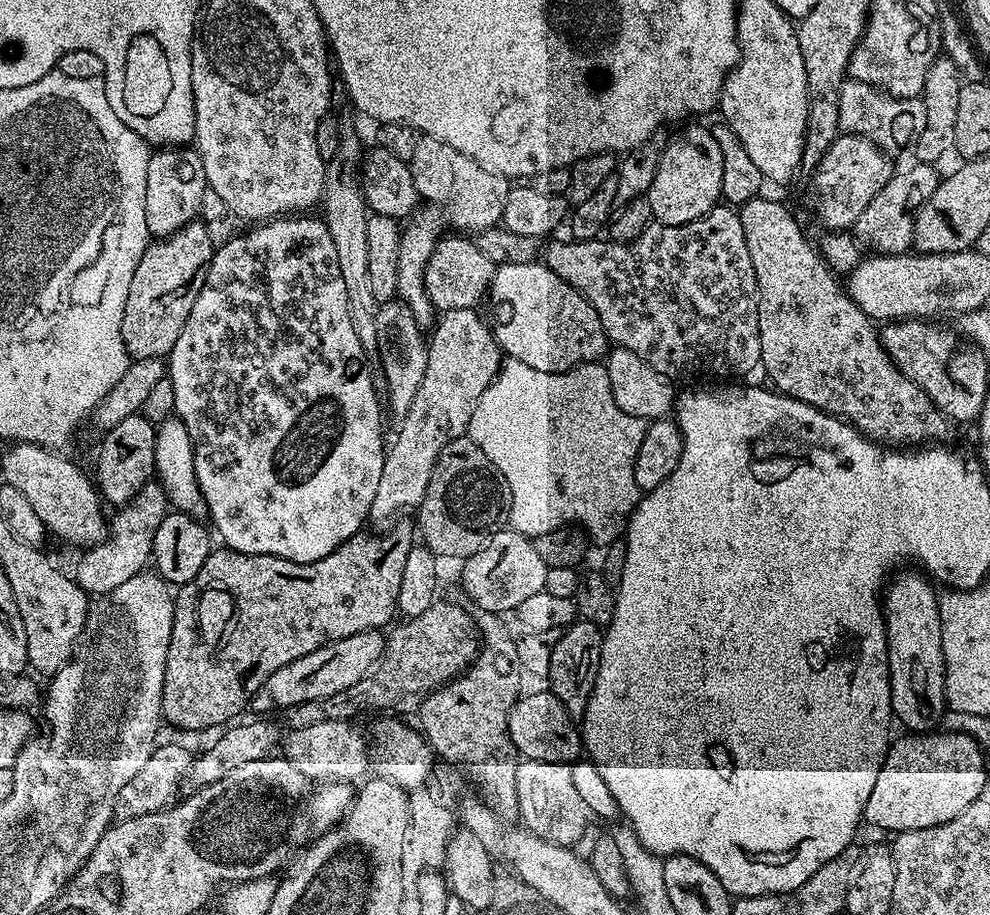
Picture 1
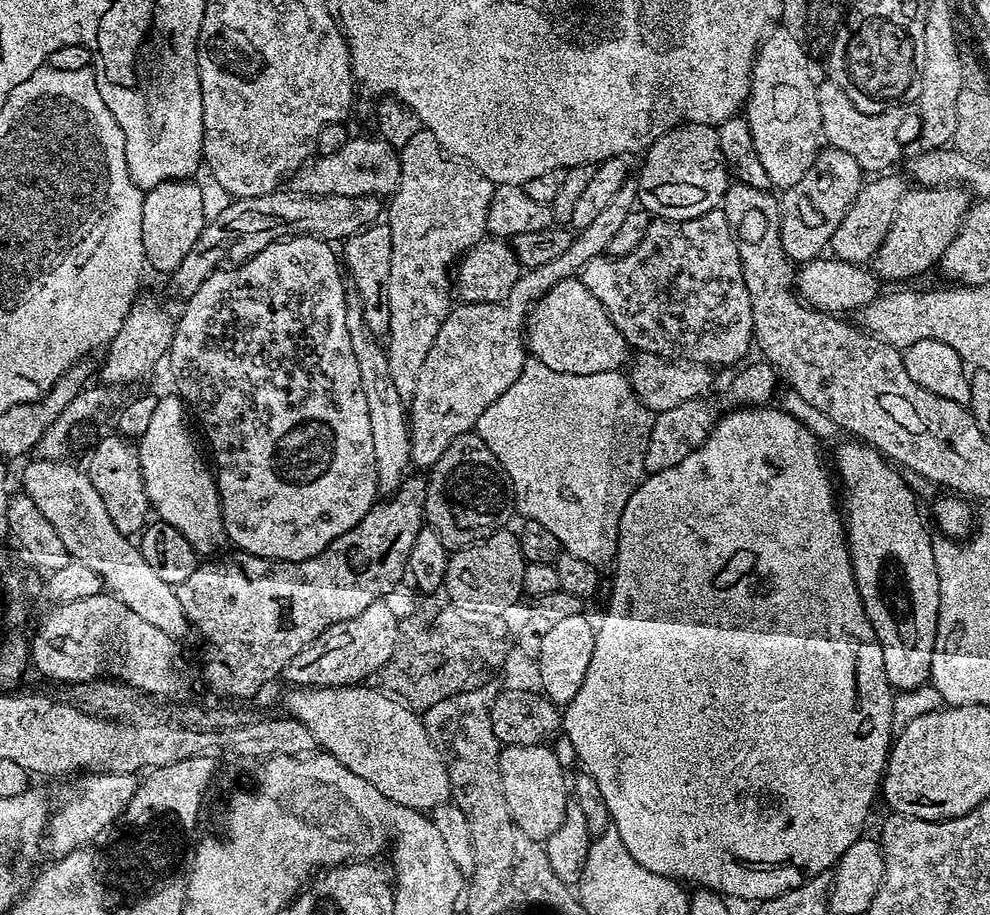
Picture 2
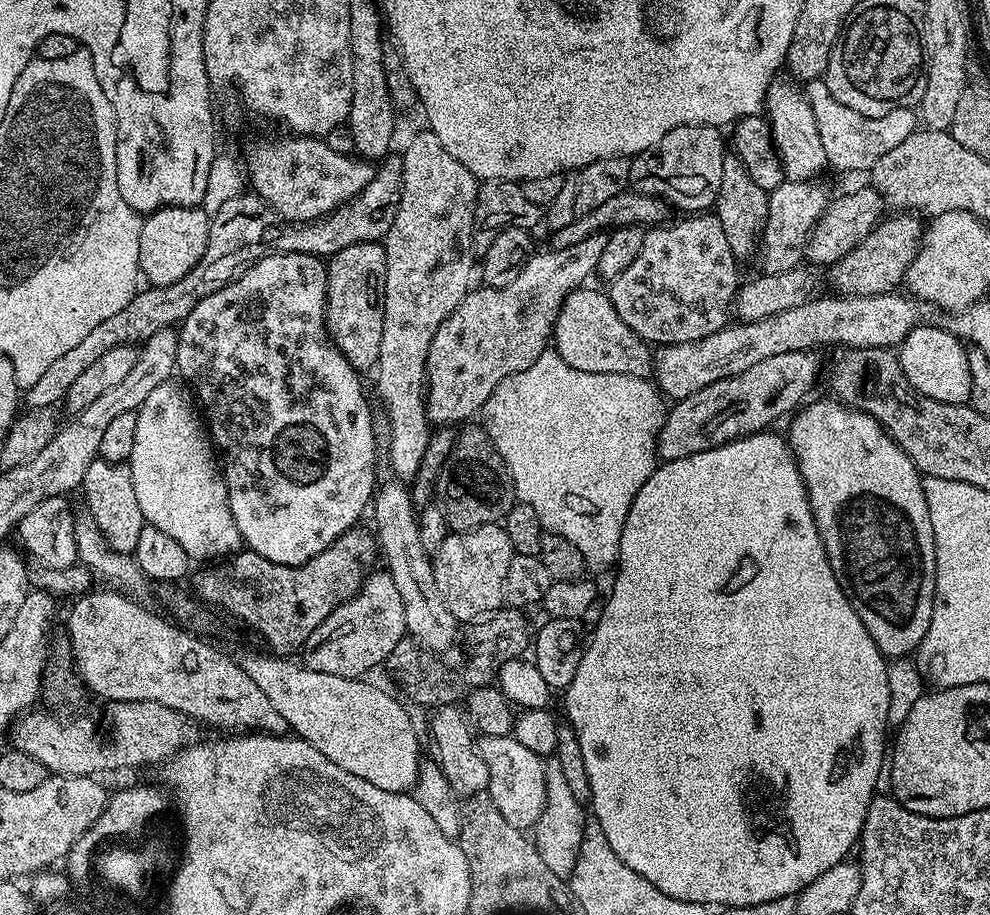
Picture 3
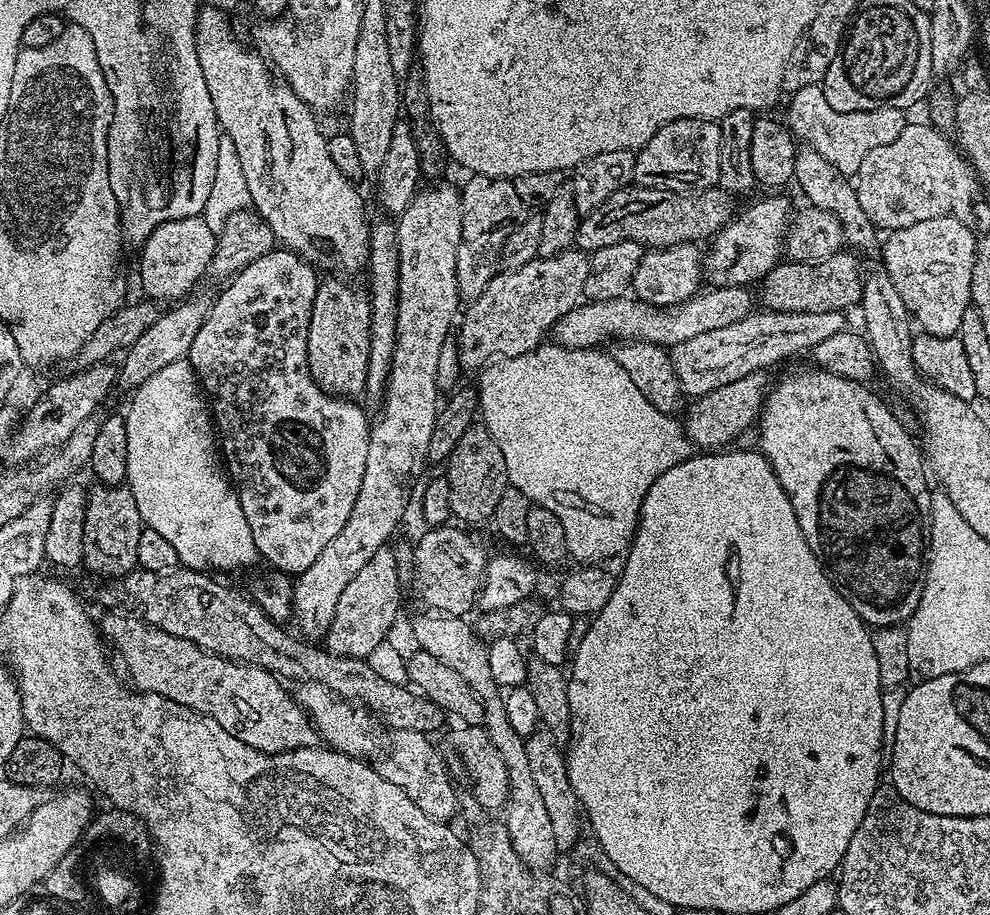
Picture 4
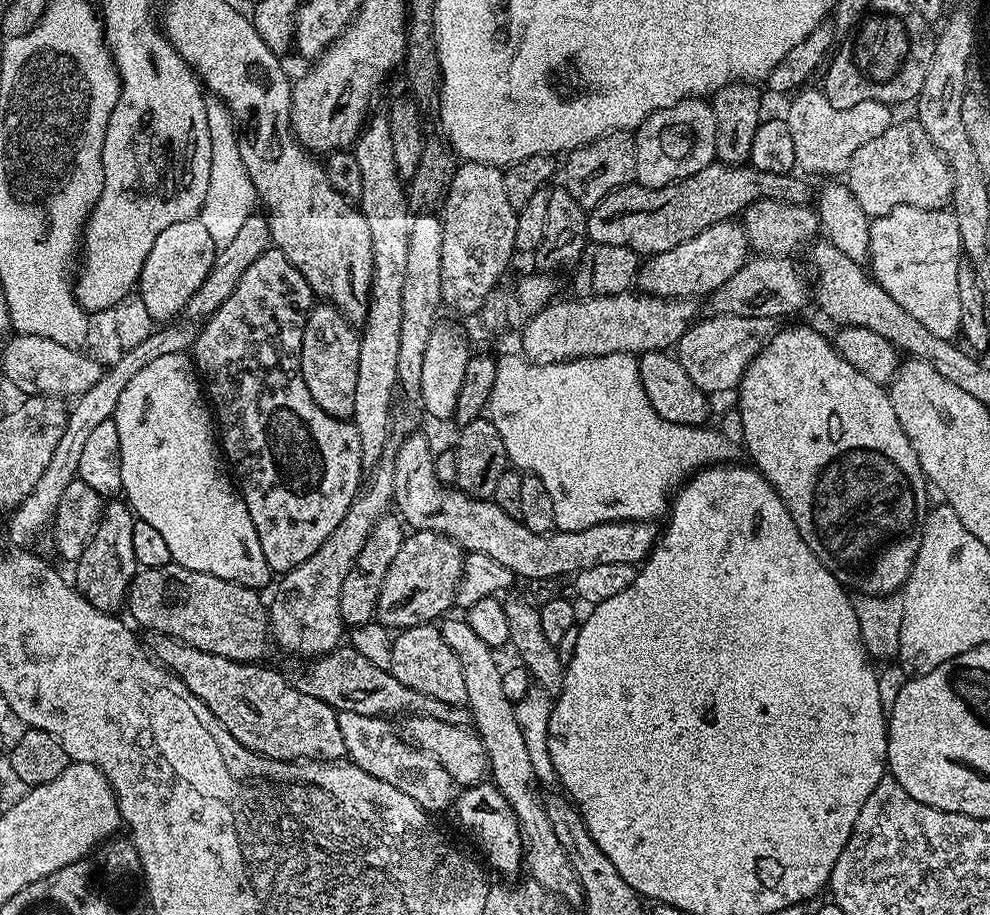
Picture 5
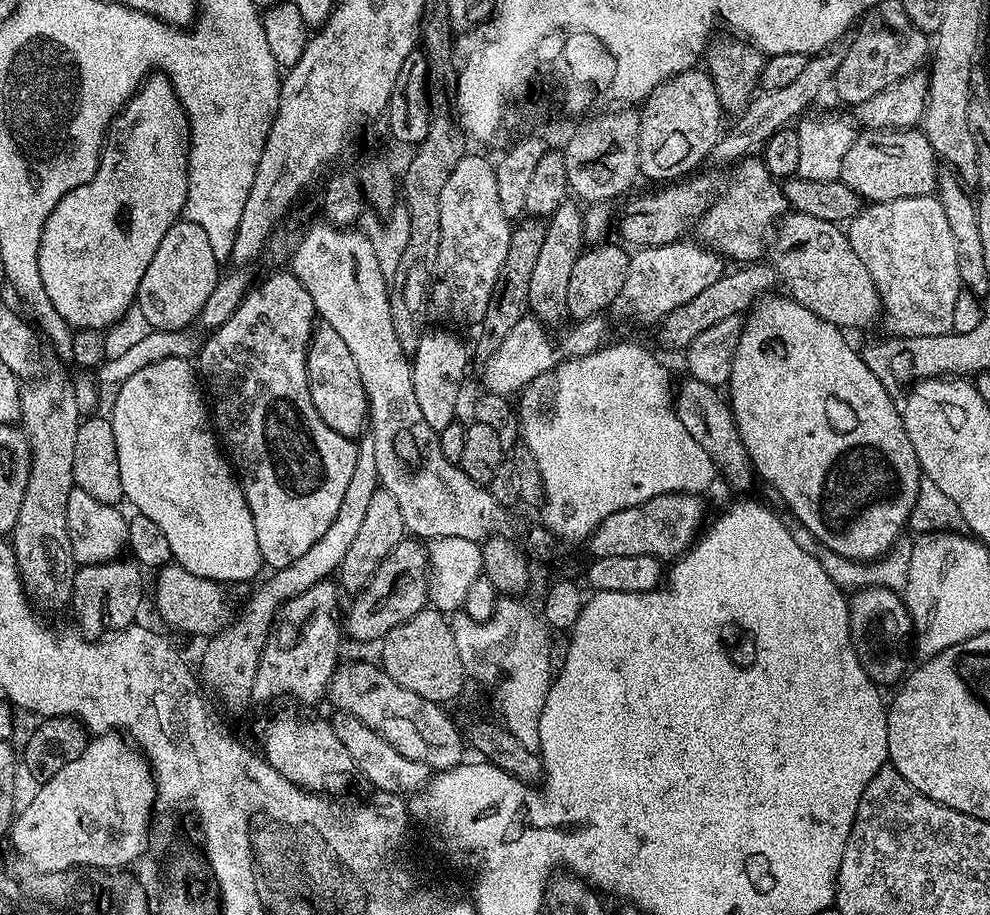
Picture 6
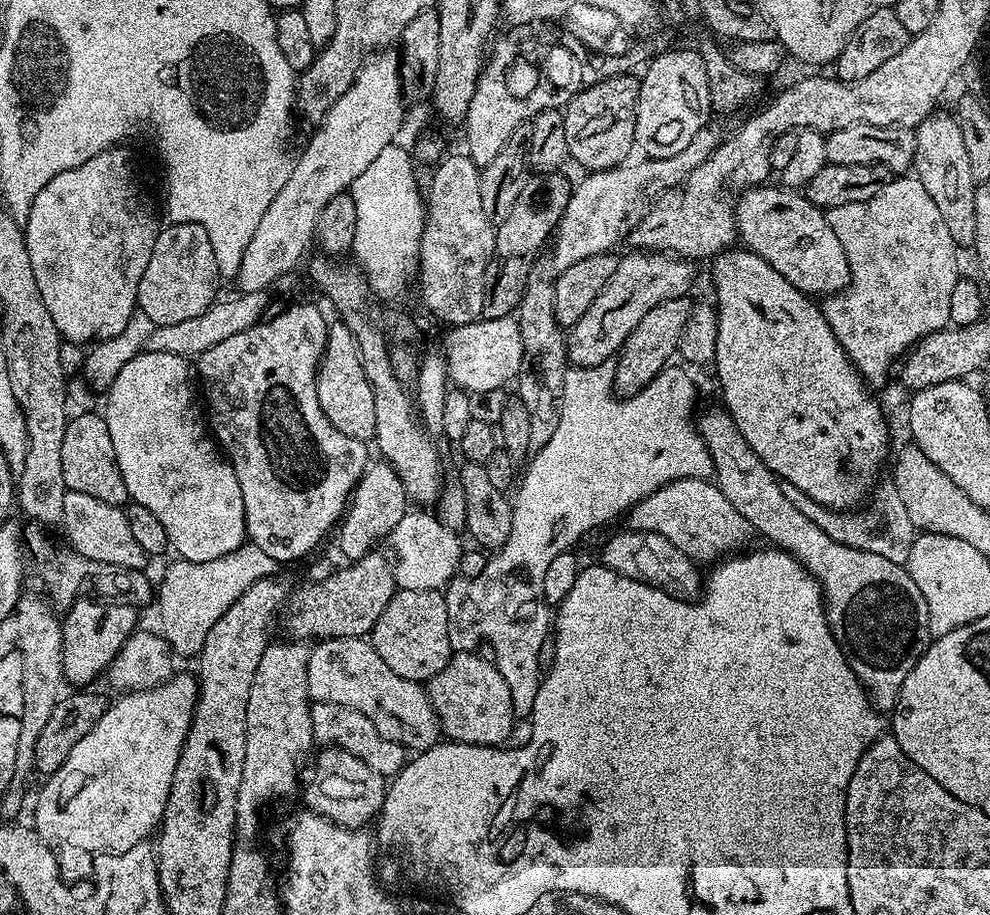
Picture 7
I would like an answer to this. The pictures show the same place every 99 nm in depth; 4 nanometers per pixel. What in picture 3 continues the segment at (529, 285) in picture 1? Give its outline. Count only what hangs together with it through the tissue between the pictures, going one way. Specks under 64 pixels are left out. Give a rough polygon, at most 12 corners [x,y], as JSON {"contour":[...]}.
{"contour":[[603,291],[562,302],[554,351],[574,370],[648,378],[653,349]]}

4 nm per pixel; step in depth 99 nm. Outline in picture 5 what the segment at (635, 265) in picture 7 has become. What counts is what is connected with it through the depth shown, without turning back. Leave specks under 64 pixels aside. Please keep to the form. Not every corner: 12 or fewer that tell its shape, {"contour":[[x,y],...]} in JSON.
{"contour":[[720,221],[640,265],[641,293],[708,298],[749,259]]}

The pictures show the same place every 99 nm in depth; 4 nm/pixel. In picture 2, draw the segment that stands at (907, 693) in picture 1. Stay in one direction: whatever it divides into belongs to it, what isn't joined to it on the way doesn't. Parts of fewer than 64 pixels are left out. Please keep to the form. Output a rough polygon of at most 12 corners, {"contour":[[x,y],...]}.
{"contour":[[836,448],[854,582],[889,685],[932,675],[940,583],[915,494]]}

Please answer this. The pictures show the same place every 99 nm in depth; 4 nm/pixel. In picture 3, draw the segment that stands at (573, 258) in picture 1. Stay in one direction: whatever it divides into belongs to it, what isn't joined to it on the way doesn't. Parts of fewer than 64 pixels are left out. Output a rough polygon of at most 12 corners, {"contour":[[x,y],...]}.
{"contour":[[714,214],[652,226],[606,295],[650,346],[729,327]]}

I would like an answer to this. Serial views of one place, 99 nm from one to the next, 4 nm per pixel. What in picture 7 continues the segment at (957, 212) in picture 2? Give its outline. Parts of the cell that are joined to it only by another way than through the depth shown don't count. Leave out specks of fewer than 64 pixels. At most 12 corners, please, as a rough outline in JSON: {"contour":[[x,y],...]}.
{"contour":[[688,296],[664,300],[630,330],[614,388],[633,396],[677,355]]}

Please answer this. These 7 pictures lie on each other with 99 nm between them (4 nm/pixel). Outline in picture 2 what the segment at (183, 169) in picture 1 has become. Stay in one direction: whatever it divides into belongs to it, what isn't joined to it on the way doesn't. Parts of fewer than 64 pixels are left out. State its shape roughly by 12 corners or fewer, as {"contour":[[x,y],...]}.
{"contour":[[168,180],[144,192],[149,269],[171,274],[206,223],[202,187]]}

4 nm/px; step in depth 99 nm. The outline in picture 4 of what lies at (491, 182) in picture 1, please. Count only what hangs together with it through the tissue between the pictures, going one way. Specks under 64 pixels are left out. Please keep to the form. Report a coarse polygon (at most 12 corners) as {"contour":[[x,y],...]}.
{"contour":[[460,192],[395,221],[394,356],[346,526],[292,585],[327,637],[346,582],[389,543],[425,459],[438,354],[462,304]]}

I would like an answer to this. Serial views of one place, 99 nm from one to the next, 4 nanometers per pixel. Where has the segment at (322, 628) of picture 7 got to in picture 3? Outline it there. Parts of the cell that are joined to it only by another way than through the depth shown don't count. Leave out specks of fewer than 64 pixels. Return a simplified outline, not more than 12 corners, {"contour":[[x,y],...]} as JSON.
{"contour":[[500,524],[449,531],[432,556],[457,622],[505,603],[513,555]]}

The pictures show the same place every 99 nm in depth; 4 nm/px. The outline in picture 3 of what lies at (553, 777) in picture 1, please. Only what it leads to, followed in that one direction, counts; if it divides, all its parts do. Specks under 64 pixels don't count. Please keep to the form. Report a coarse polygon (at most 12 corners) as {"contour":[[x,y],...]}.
{"contour":[[512,734],[485,736],[486,794],[510,826],[535,829],[545,761]]}

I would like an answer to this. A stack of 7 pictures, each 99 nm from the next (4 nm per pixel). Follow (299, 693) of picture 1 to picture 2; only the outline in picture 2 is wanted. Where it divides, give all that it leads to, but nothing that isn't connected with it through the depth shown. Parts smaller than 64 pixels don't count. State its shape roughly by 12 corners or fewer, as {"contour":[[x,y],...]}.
{"contour":[[384,600],[332,624],[284,667],[297,688],[374,677],[400,620]]}

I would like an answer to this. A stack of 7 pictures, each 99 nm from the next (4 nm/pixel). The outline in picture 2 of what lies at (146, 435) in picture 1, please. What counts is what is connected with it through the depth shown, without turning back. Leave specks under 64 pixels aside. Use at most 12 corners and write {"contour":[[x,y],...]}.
{"contour":[[102,437],[86,471],[114,526],[132,538],[150,520],[140,450]]}

